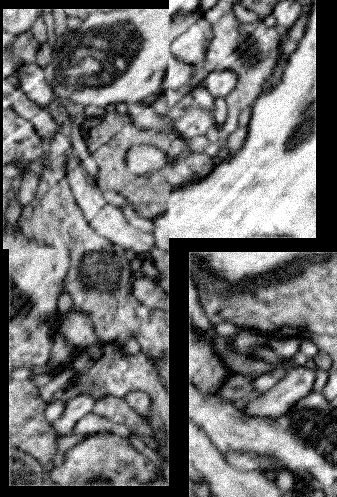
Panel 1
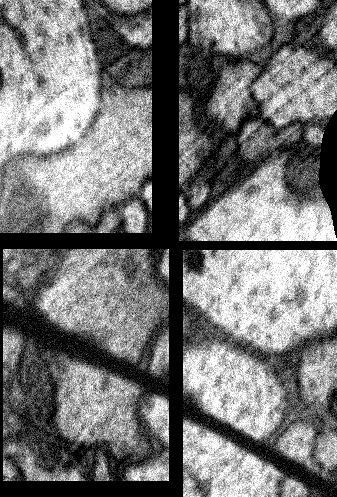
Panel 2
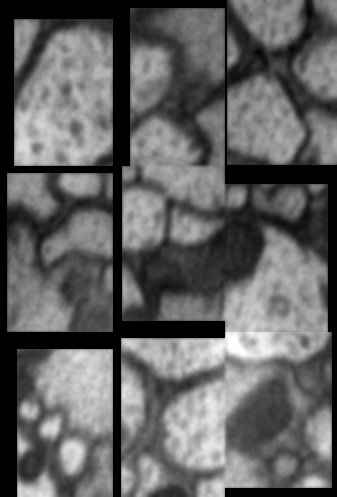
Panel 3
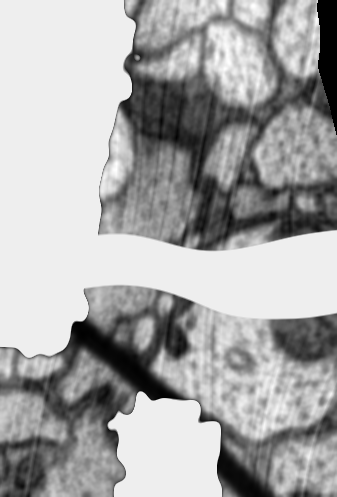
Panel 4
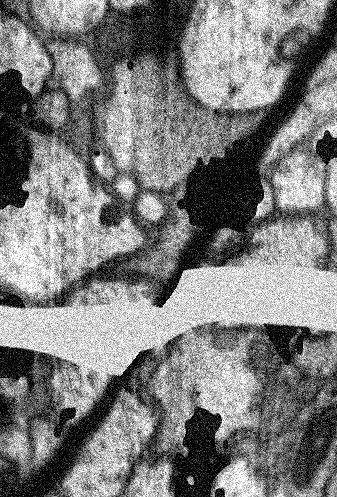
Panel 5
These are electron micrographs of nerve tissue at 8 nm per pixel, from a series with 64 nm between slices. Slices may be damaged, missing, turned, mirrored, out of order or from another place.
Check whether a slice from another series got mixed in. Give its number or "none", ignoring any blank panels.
1

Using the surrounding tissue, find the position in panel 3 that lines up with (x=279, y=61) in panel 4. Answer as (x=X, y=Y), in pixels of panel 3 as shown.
(x=294, y=45)

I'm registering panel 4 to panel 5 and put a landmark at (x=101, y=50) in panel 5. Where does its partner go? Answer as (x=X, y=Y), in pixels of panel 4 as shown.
(x=205, y=139)

